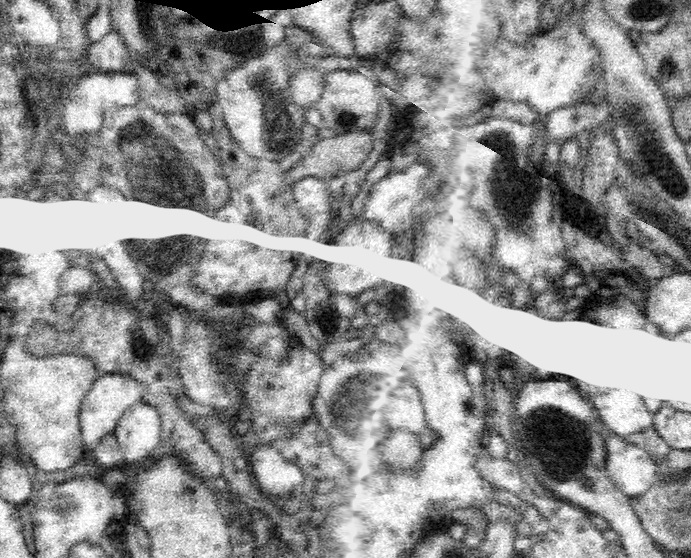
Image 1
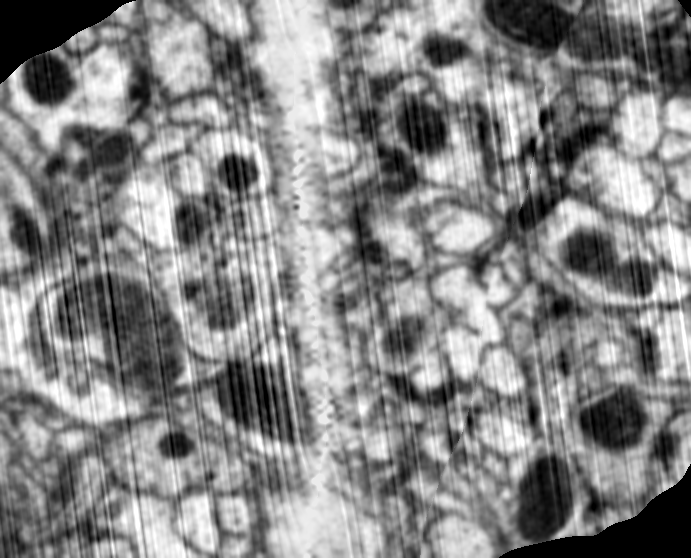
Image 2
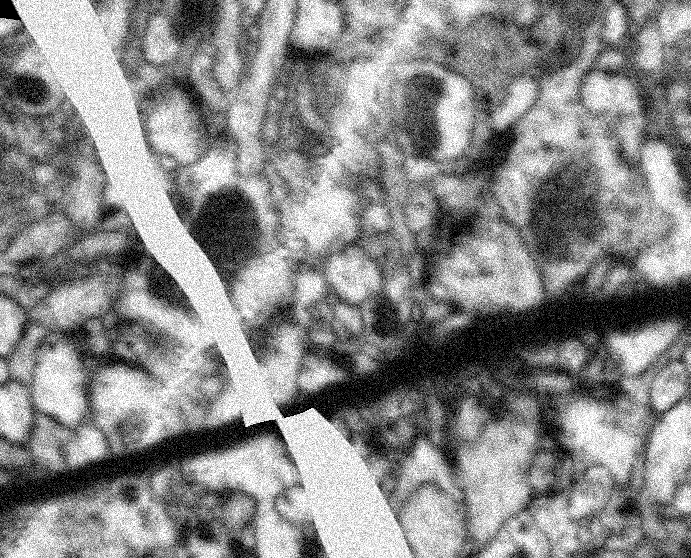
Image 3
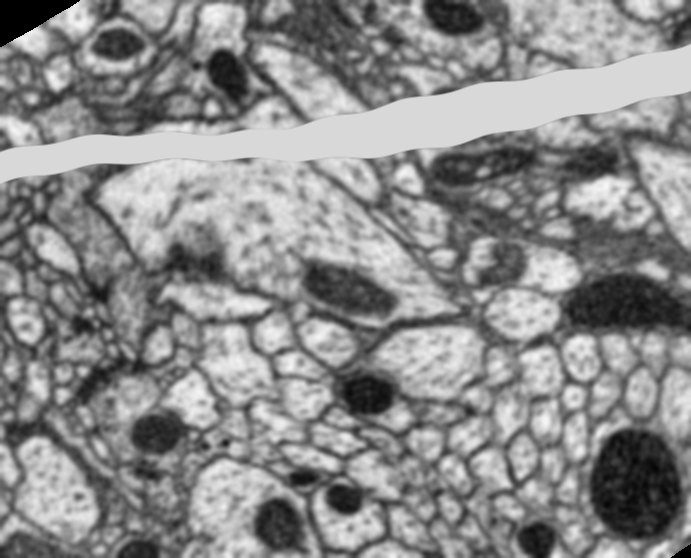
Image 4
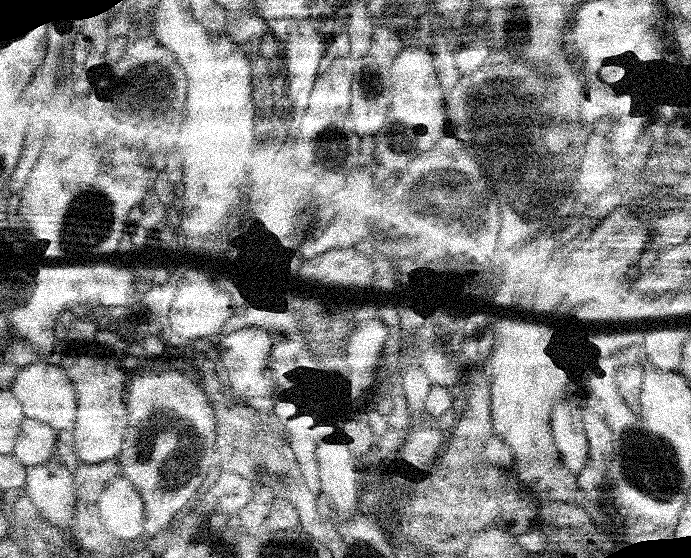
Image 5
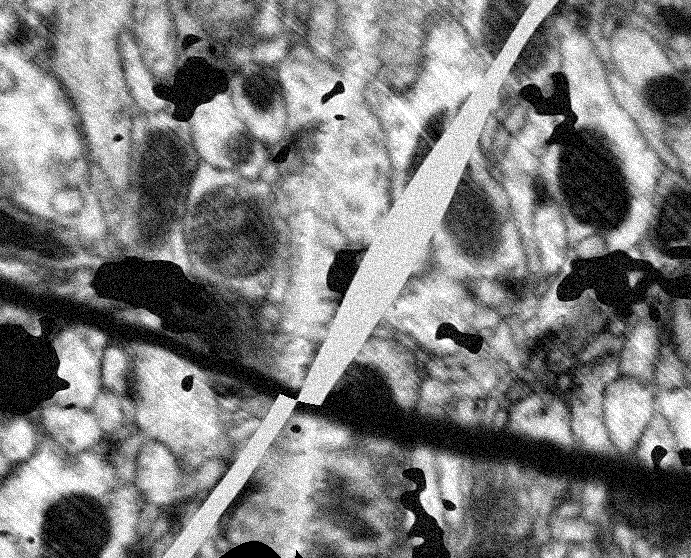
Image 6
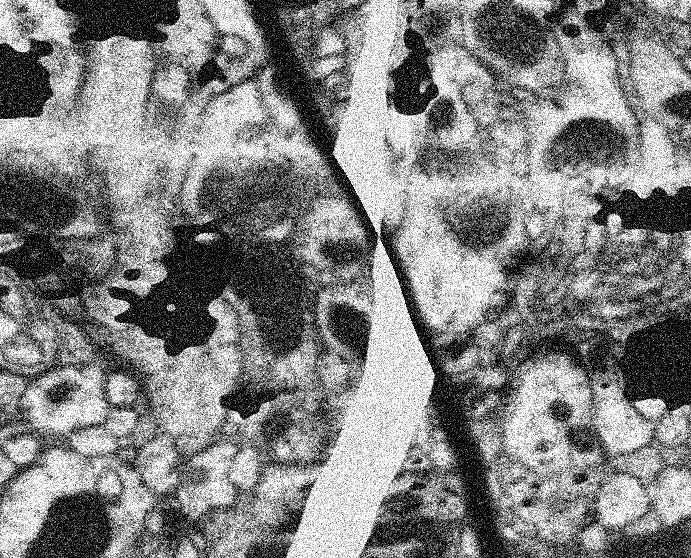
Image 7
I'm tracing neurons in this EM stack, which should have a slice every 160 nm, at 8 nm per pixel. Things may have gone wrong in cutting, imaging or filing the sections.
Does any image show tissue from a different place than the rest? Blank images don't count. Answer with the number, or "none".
4

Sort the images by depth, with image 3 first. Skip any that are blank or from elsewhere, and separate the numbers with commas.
3, 1, 2, 5, 6, 7

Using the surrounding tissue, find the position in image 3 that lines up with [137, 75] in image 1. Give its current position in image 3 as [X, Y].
[576, 75]

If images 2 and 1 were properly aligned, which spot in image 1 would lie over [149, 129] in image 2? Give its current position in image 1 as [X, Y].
[287, 41]

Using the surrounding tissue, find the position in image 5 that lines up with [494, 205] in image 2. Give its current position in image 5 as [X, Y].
[161, 321]

